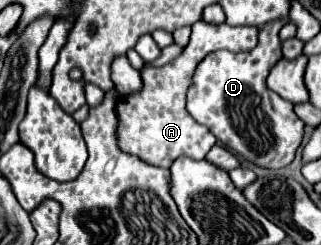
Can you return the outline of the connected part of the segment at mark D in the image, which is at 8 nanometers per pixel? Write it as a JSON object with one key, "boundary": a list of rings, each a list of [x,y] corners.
{"boundary":[[[288,18],[264,24],[260,28],[258,46],[250,52],[234,54],[224,50],[220,64],[218,50],[210,52],[196,66],[186,94],[186,108],[198,124],[206,126],[226,148],[262,168],[282,168],[290,164],[304,136],[304,122],[296,116],[294,104],[282,100],[266,86],[270,70],[282,58],[278,32],[286,20]]]}

